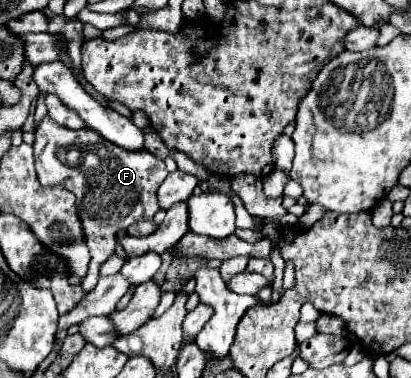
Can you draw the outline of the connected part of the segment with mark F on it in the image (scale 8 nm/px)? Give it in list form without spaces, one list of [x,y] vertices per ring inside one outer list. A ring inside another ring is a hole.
[[[45,117],[41,121],[41,125],[35,129],[35,169],[37,169],[37,177],[41,181],[43,187],[65,187],[67,191],[71,191],[77,197],[77,215],[81,219],[81,227],[85,233],[85,245],[89,247],[91,253],[91,263],[89,263],[89,271],[83,277],[81,287],[85,287],[85,291],[91,291],[97,281],[99,281],[99,269],[101,265],[115,253],[115,237],[125,231],[129,225],[133,225],[139,219],[151,219],[157,211],[157,187],[163,183],[163,179],[167,177],[167,169],[165,169],[165,161],[155,157],[153,153],[149,153],[147,149],[141,151],[125,151],[105,139],[101,139],[95,131],[89,129],[67,129],[67,127],[57,127],[57,123],[53,123],[49,117]]]

